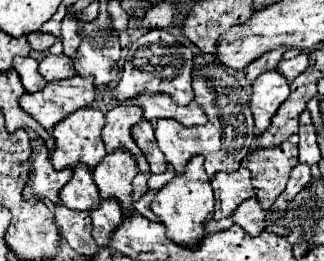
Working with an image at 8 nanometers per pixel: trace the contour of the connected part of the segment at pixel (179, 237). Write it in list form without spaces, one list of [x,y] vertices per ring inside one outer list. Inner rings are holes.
[[[195,155],[191,157],[191,161],[187,161],[183,173],[177,173],[169,183],[165,183],[157,191],[151,203],[151,211],[165,225],[169,239],[173,239],[179,245],[195,245],[205,235],[203,227],[205,227],[205,221],[211,219],[213,205],[215,205],[215,197],[213,197],[211,181],[203,169],[203,155]]]

